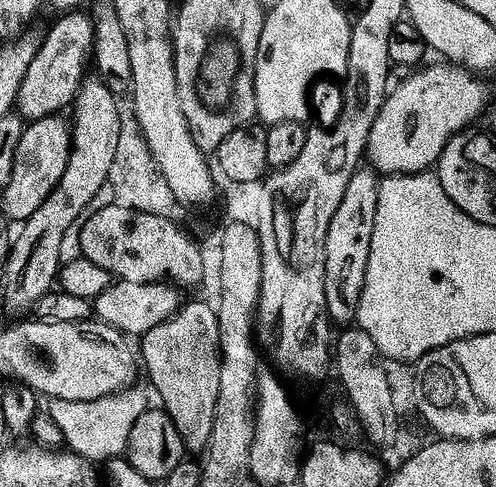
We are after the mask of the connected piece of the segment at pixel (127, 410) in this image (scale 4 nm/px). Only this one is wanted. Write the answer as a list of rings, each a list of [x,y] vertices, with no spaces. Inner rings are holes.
[[[129,386],[97,400],[52,400],[46,410],[50,418],[58,422],[64,435],[64,444],[71,451],[93,462],[107,462],[113,456],[125,455],[130,426],[134,426],[134,422],[138,422],[138,414],[149,407],[150,400],[144,397],[142,389],[136,387]]]

